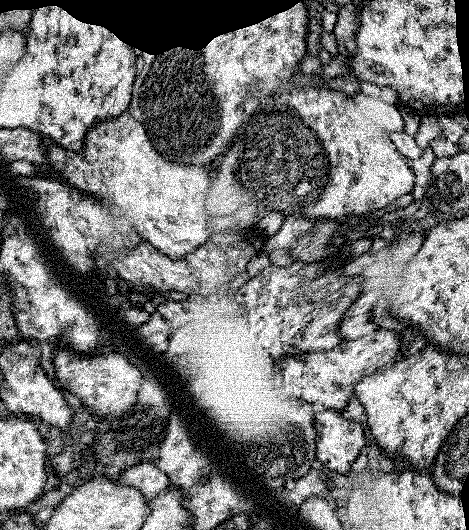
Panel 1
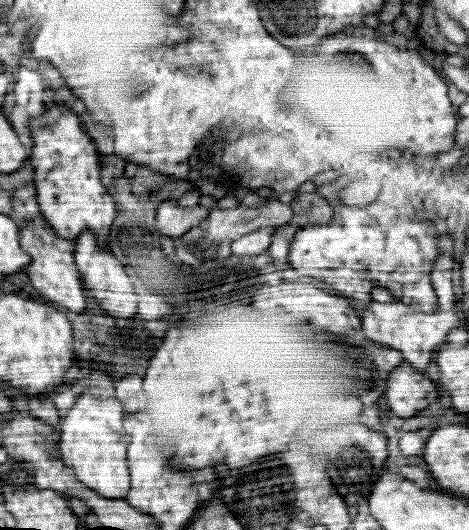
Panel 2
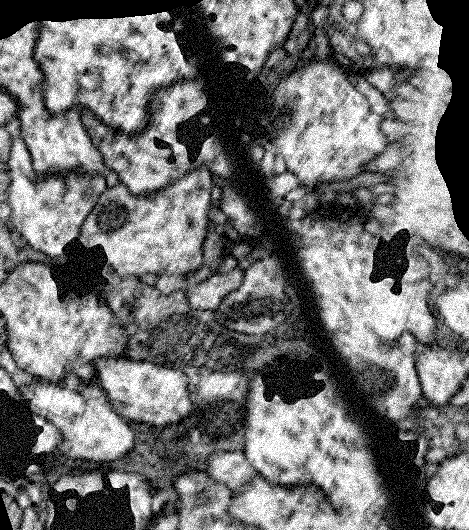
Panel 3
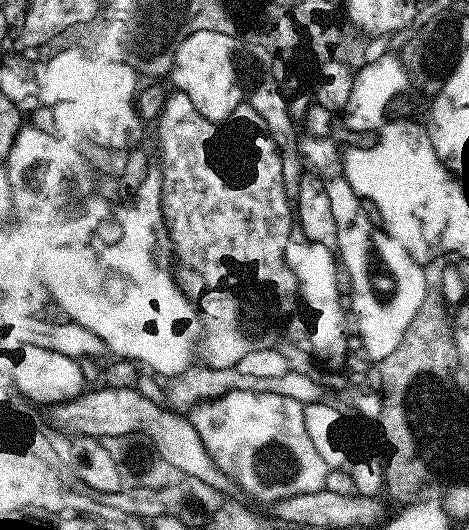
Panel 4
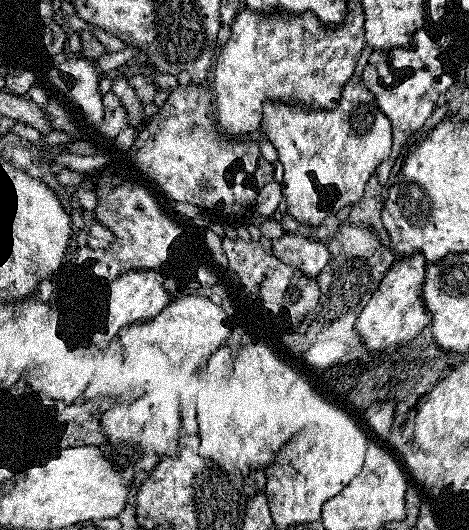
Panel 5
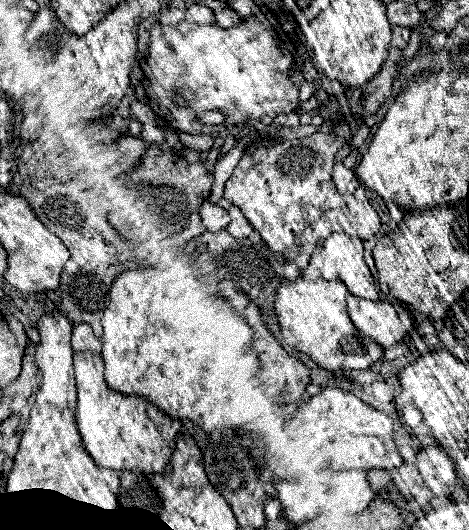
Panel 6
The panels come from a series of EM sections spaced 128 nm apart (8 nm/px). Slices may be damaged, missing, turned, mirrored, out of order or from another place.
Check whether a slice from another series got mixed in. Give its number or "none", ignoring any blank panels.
4

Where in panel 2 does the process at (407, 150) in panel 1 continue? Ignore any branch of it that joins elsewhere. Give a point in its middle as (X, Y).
(458, 97)

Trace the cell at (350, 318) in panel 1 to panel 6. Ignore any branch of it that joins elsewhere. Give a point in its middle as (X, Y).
(343, 178)

